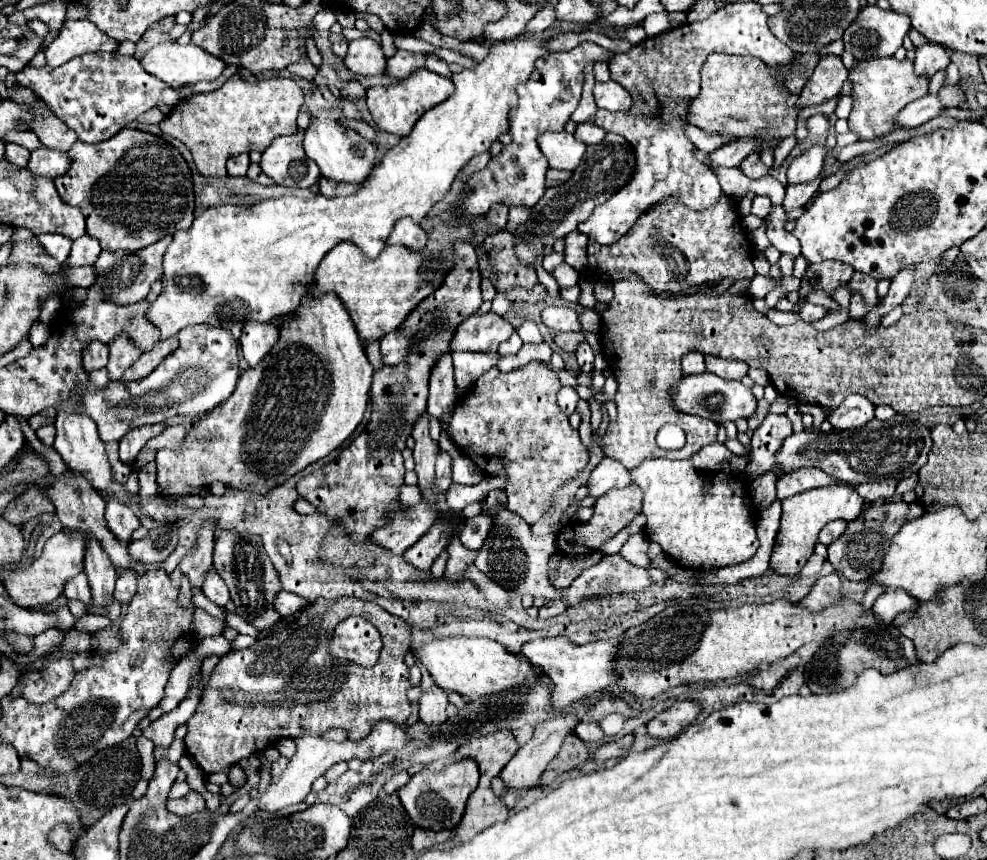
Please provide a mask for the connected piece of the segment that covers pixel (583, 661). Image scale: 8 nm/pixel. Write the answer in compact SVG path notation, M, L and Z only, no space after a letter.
M565 636L557 638L539 638L531 640L521 648L523 656L527 656L535 666L547 668L547 676L553 680L553 692L551 692L551 710L563 712L571 708L575 702L583 702L585 698L591 698L595 692L605 690L607 686L613 686L617 680L617 674L613 672L617 644L609 640L589 642L589 644L571 644Z

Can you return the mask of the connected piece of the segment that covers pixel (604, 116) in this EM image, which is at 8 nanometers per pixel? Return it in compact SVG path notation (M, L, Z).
M757 2L727 4L707 20L671 28L655 38L643 40L627 54L617 54L609 64L611 78L627 88L639 106L629 112L597 110L593 122L605 132L621 134L633 146L635 172L621 192L615 192L605 204L593 210L589 220L577 228L579 232L609 246L627 234L645 210L665 198L677 198L693 210L705 210L717 204L723 194L719 180L713 170L693 156L695 146L683 132L683 124L687 122L675 112L679 100L693 100L699 94L699 70L711 52L749 54L761 58L769 66L787 64L793 58L793 52L771 34L767 14Z

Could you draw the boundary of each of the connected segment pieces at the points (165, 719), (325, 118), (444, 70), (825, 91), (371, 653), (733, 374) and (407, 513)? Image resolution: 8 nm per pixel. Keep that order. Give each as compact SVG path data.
M197 670L193 674L193 680L191 680L187 696L177 704L177 708L173 708L171 712L163 714L157 720L153 720L141 734L145 738L151 738L155 742L155 746L165 746L167 748L173 742L175 728L185 724L193 716L193 712L195 712L195 708L199 704L199 698L201 698L201 690L203 690L203 686L201 686L201 670Z
M317 110L313 118L315 120L305 130L303 148L307 156L319 166L321 176L335 180L335 182L351 182L351 184L363 182L371 174L371 168L375 166L377 148L369 140L365 140L361 134L357 134L355 130L341 128L337 124L337 114L333 110Z
M425 54L425 68L431 72L437 72L439 76L451 78L451 70L449 64L445 60L441 60L437 54Z
M823 56L819 58L809 82L801 92L801 106L821 104L833 96L839 96L843 82L847 80L847 68L843 66L839 56Z
M353 616L337 624L329 640L329 654L349 660L357 666L371 668L381 652L379 632L363 618Z
M705 356L705 364L707 364L707 372L717 374L721 378L727 380L741 380L747 374L747 364L743 362L733 362L733 360L723 360L717 356Z
M423 498L417 506L391 516L391 524L371 534L371 540L391 554L401 554L413 546L437 520L437 510Z

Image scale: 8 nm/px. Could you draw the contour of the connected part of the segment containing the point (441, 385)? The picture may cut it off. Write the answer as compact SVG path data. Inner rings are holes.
M447 352L441 354L433 364L429 376L427 412L439 418L441 426L445 426L449 422L449 416L453 414L455 402L457 402L457 394L455 394L455 380L453 380L453 362L451 362L451 354Z

